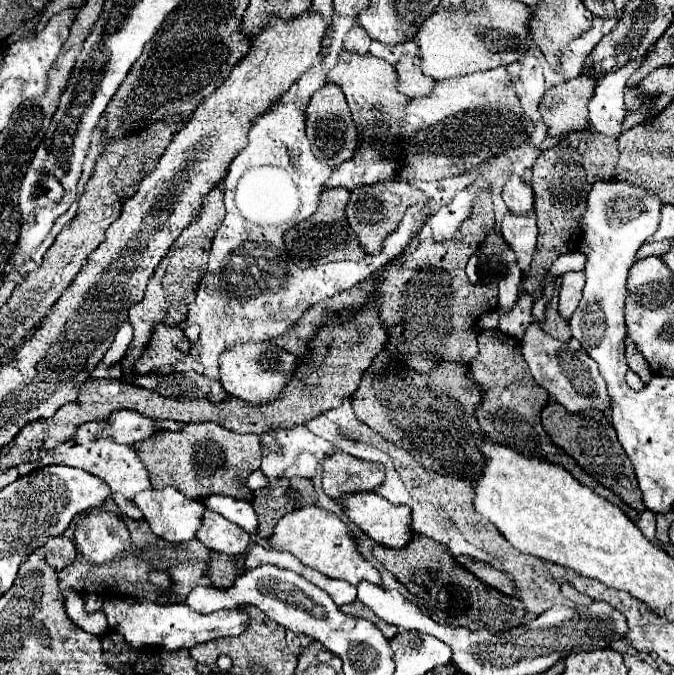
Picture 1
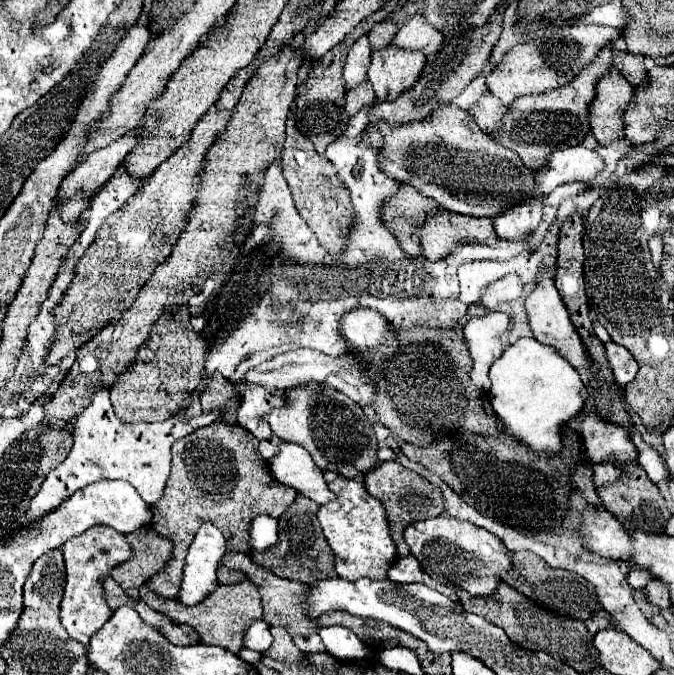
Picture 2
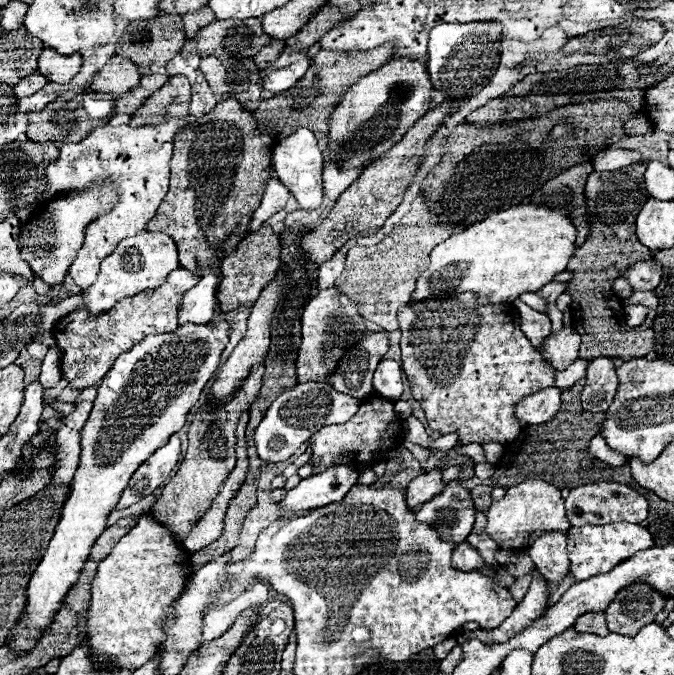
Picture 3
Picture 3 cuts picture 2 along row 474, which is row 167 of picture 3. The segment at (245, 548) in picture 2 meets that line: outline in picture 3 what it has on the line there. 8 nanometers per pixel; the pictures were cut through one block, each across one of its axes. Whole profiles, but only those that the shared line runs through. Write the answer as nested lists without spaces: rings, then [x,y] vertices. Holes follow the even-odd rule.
[[[236,98],[220,100],[212,112],[176,132],[170,160],[170,190],[146,230],[172,236],[178,246],[180,264],[198,276],[212,266],[220,266],[216,246],[236,226],[248,226],[254,210],[260,206],[268,180],[274,178],[270,164],[272,146],[272,136],[258,128],[252,112]]]

